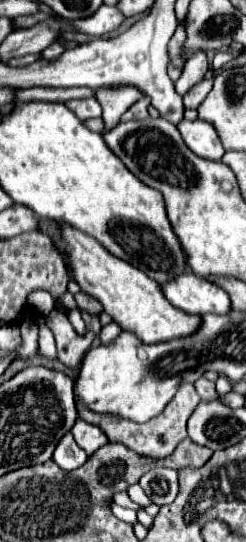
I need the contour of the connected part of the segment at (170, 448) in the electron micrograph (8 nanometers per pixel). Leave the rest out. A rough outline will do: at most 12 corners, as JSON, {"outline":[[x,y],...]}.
{"outline":[[183,383],[159,417],[143,425],[81,409],[111,443],[162,459],[188,437],[199,405]]}

